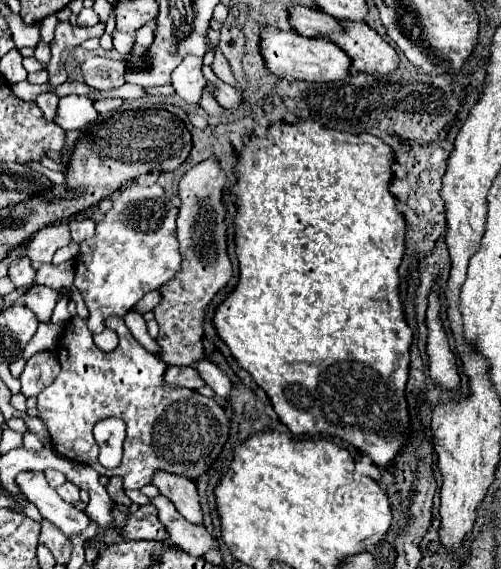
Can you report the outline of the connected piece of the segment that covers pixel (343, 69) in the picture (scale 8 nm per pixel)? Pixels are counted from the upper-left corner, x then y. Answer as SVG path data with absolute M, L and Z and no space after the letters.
M264 27L260 33L260 55L270 73L286 79L304 81L340 81L348 77L350 59L328 39L310 39L292 31L280 31L274 27Z

